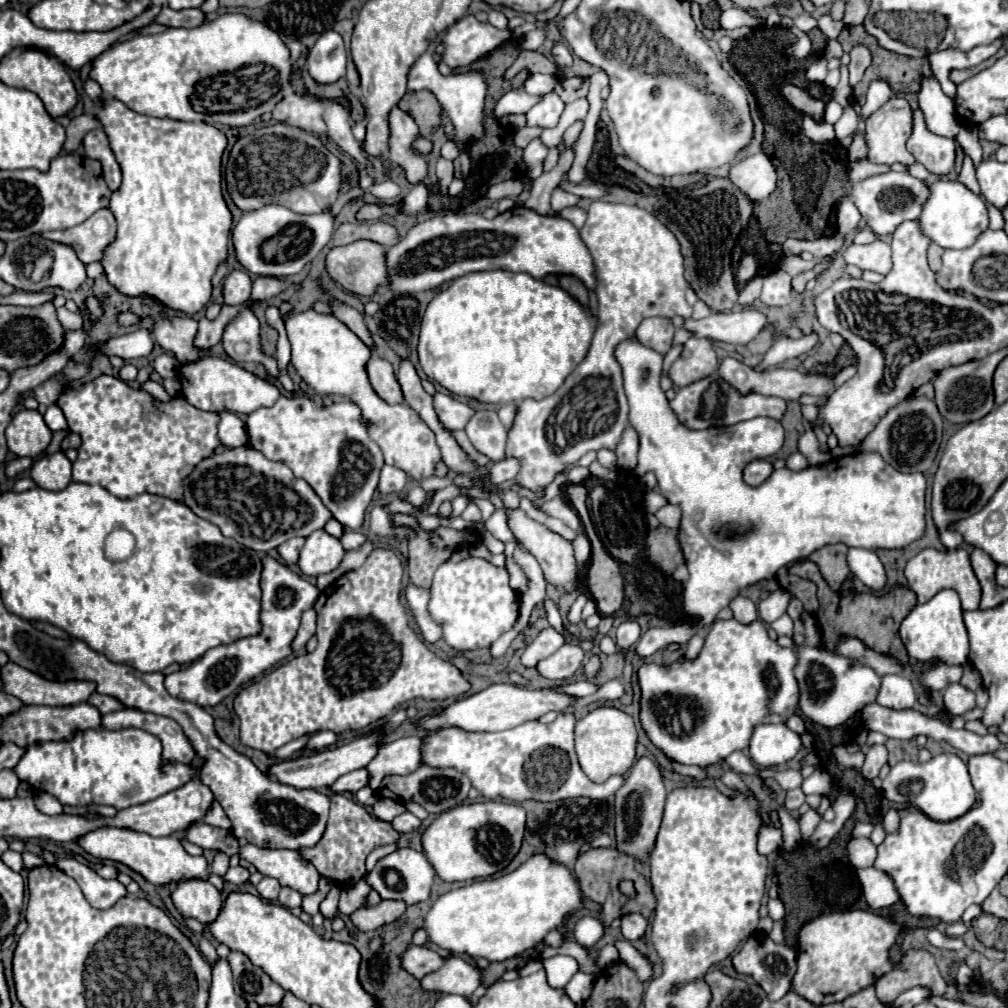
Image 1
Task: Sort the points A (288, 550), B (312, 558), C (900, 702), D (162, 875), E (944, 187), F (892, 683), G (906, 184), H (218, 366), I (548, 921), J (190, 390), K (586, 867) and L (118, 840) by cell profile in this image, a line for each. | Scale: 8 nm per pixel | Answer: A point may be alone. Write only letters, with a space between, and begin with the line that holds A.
A
B
C F
D L
E
G
H J
I
K

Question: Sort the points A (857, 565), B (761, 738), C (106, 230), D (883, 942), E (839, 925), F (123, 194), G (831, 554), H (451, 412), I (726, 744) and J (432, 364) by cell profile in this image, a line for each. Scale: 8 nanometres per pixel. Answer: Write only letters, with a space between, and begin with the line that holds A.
A
B
C
D E
F
G
H
I
J

